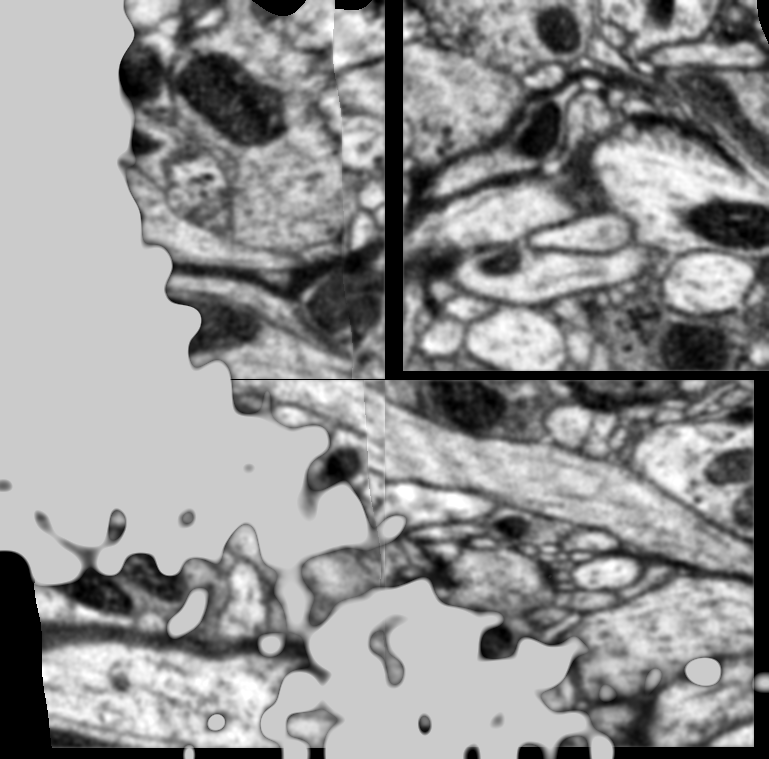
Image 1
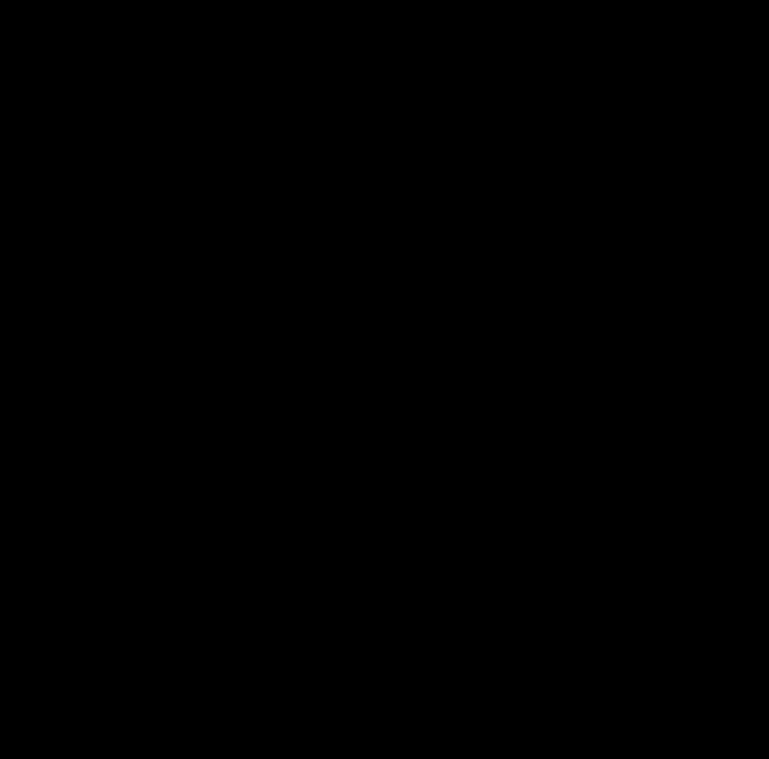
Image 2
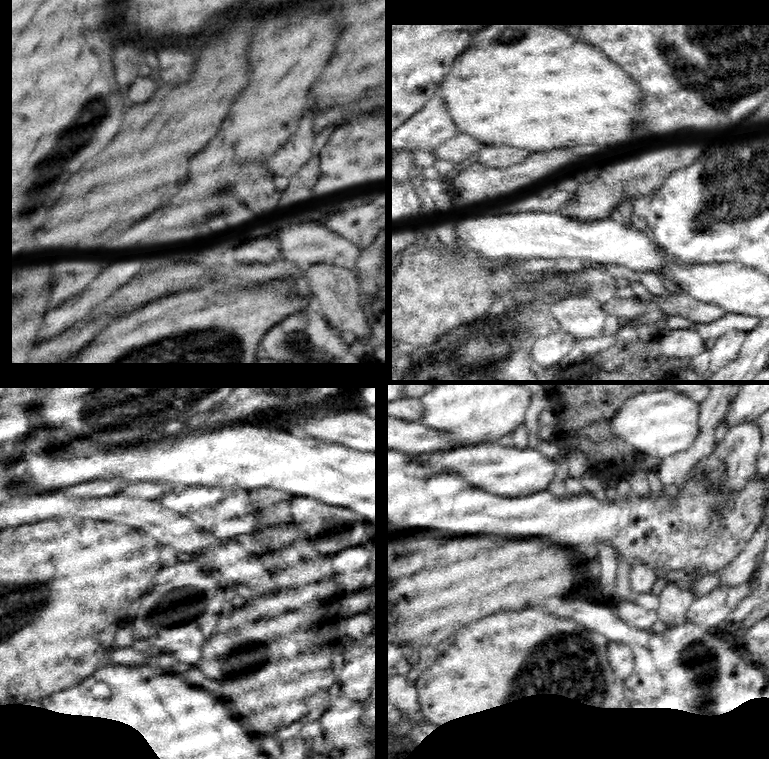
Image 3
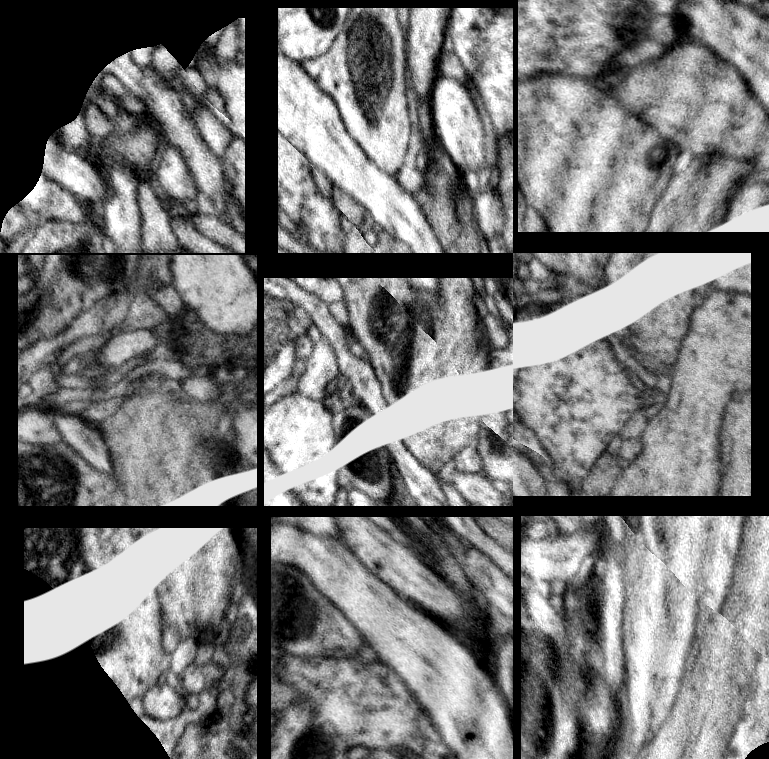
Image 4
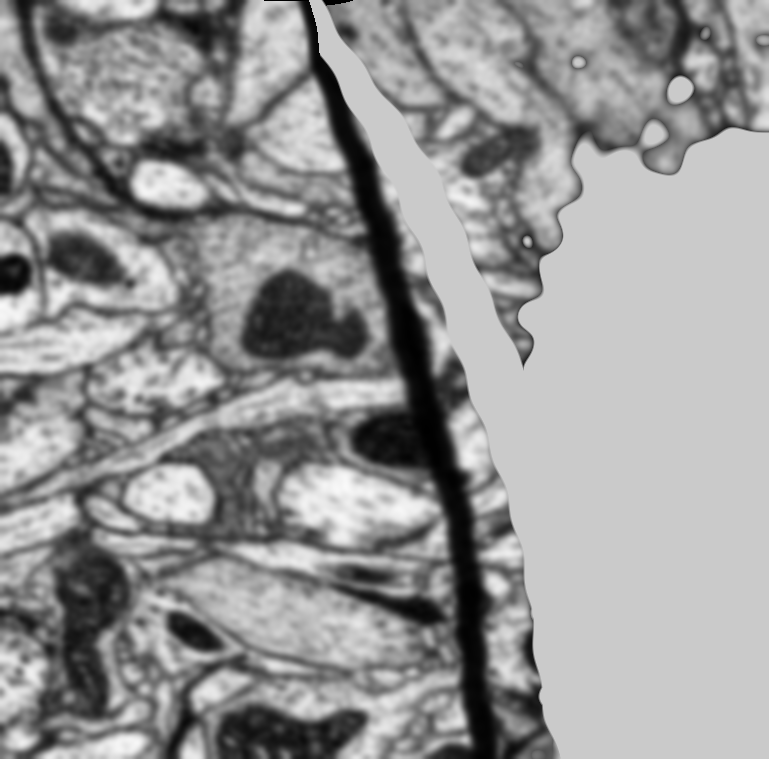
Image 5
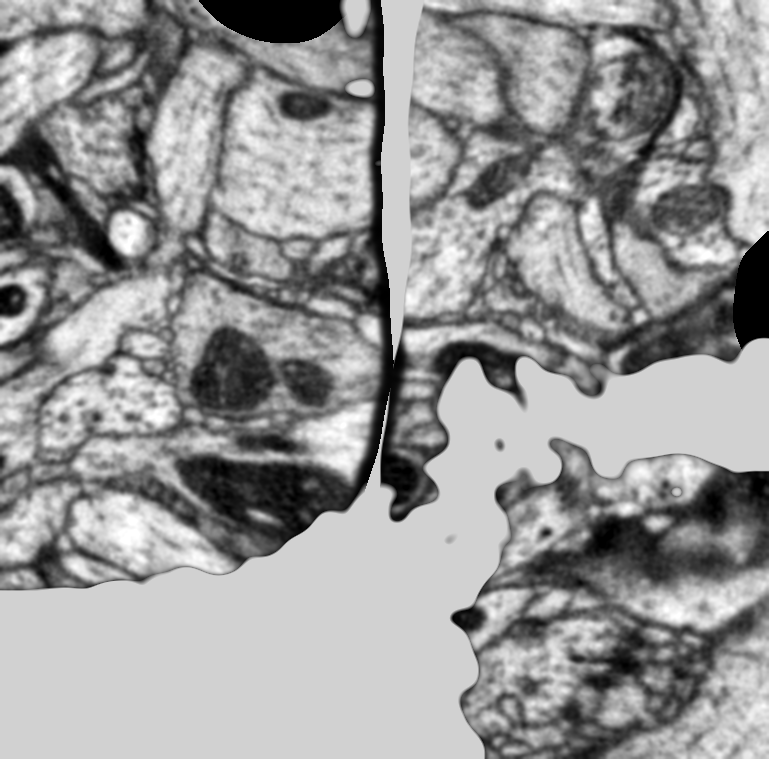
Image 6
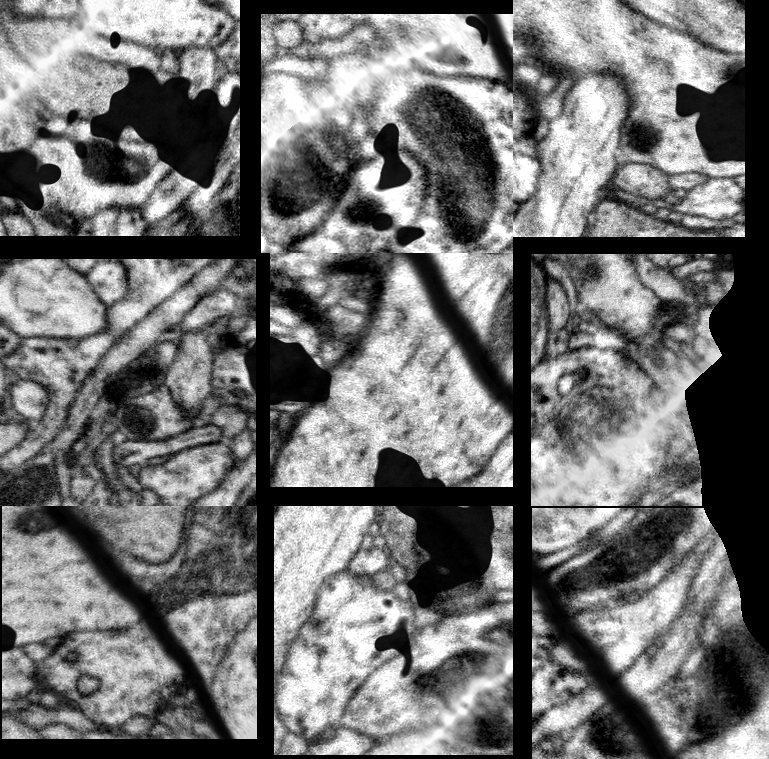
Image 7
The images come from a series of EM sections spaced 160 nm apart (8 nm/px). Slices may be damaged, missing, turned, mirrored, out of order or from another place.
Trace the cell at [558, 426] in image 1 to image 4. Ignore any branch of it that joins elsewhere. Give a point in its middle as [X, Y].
[321, 368]

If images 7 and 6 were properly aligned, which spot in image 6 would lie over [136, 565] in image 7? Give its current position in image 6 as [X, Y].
[513, 117]

